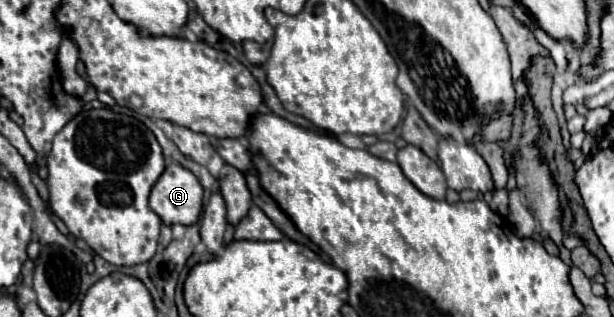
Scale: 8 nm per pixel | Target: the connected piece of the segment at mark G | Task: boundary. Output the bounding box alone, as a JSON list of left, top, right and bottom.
[150,164,202,226]

